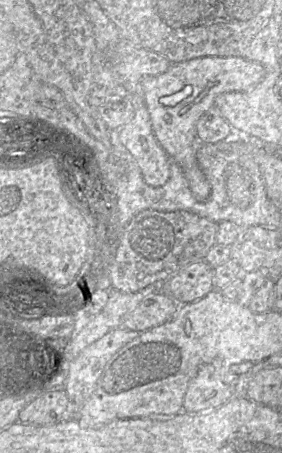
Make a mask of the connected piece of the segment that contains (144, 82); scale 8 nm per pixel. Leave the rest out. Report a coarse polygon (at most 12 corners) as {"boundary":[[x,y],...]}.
{"boundary":[[242,56],[172,63],[140,80],[154,135],[200,201],[197,120],[265,69]]}

